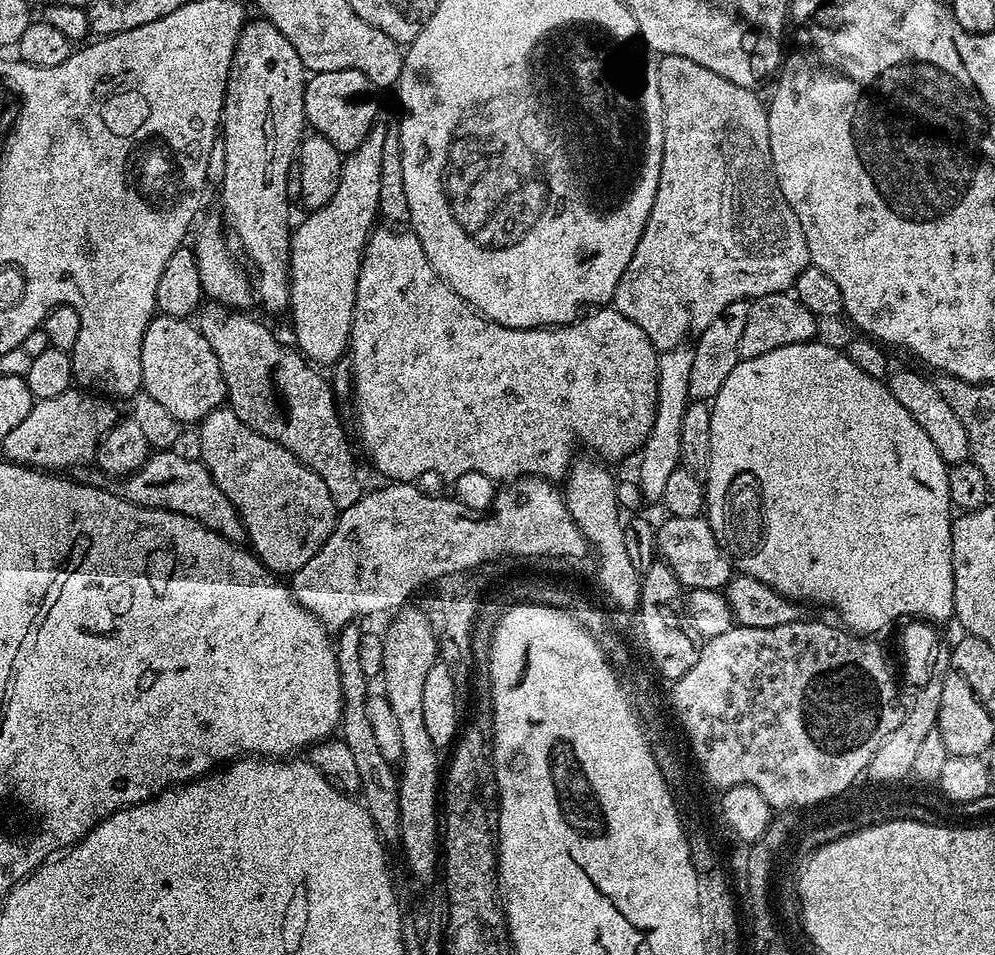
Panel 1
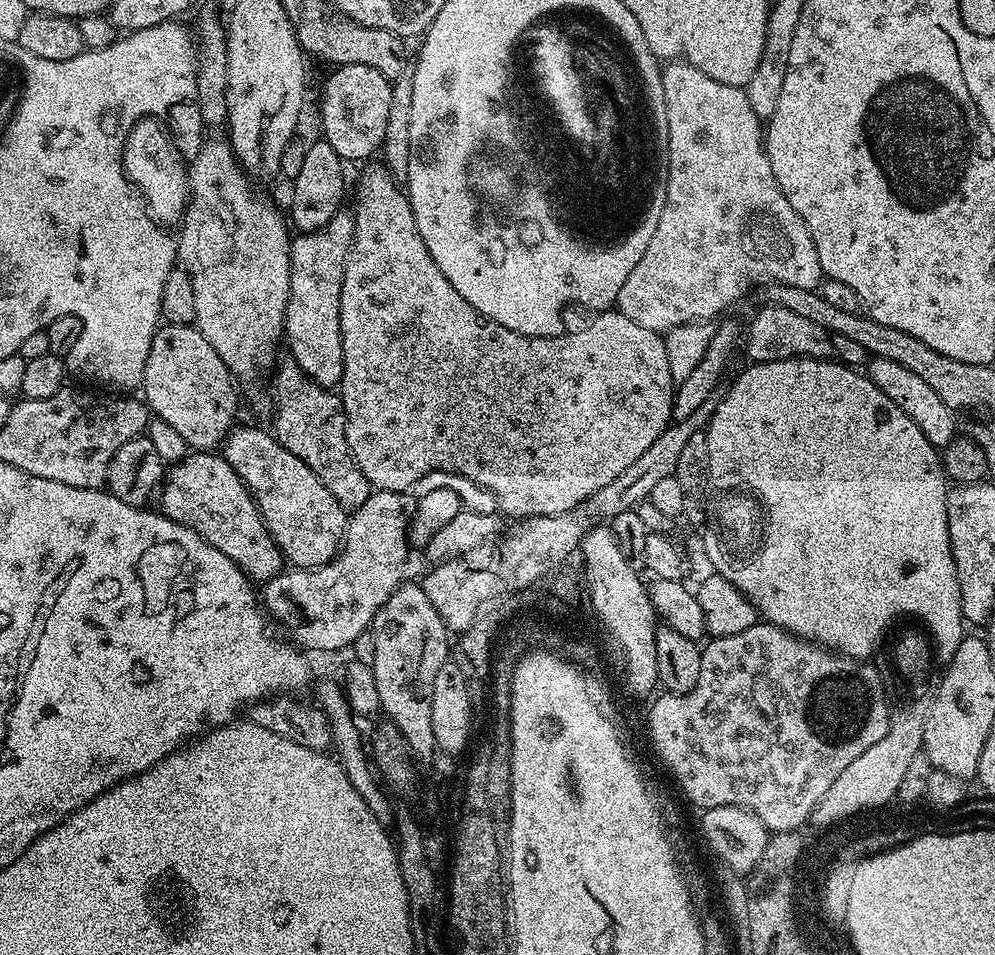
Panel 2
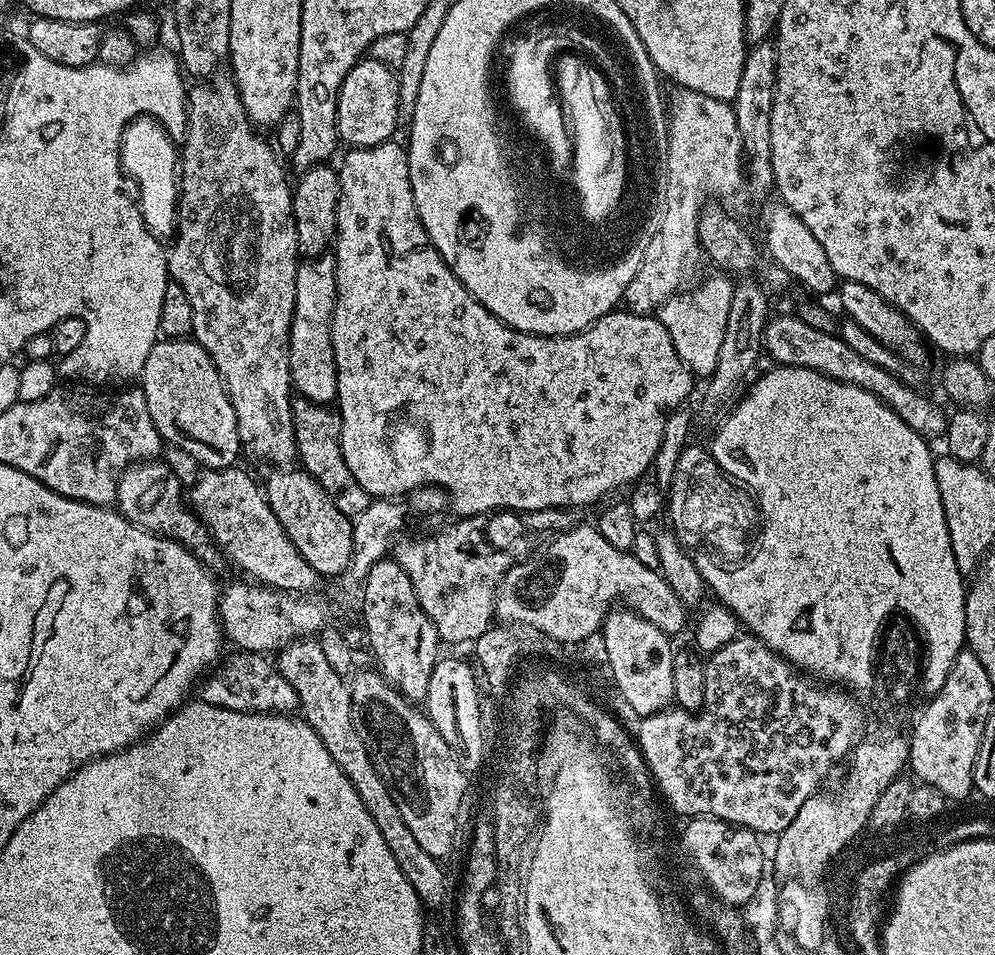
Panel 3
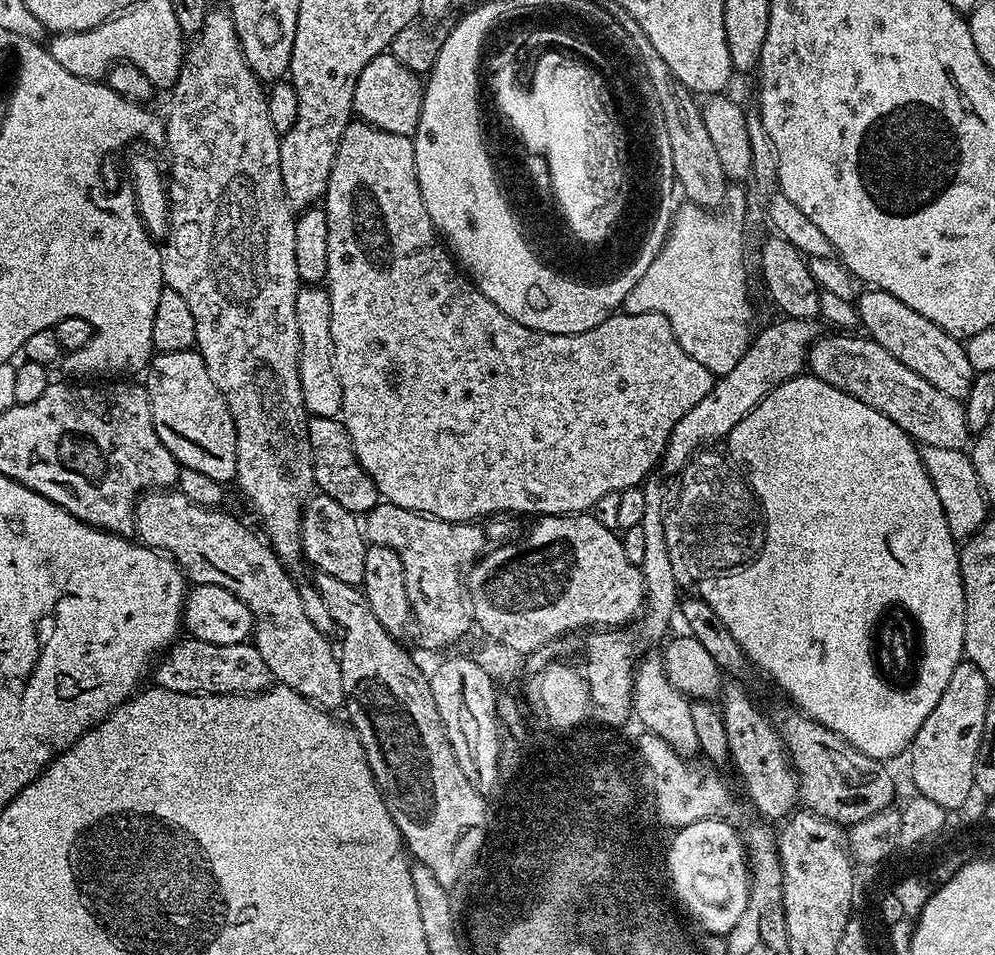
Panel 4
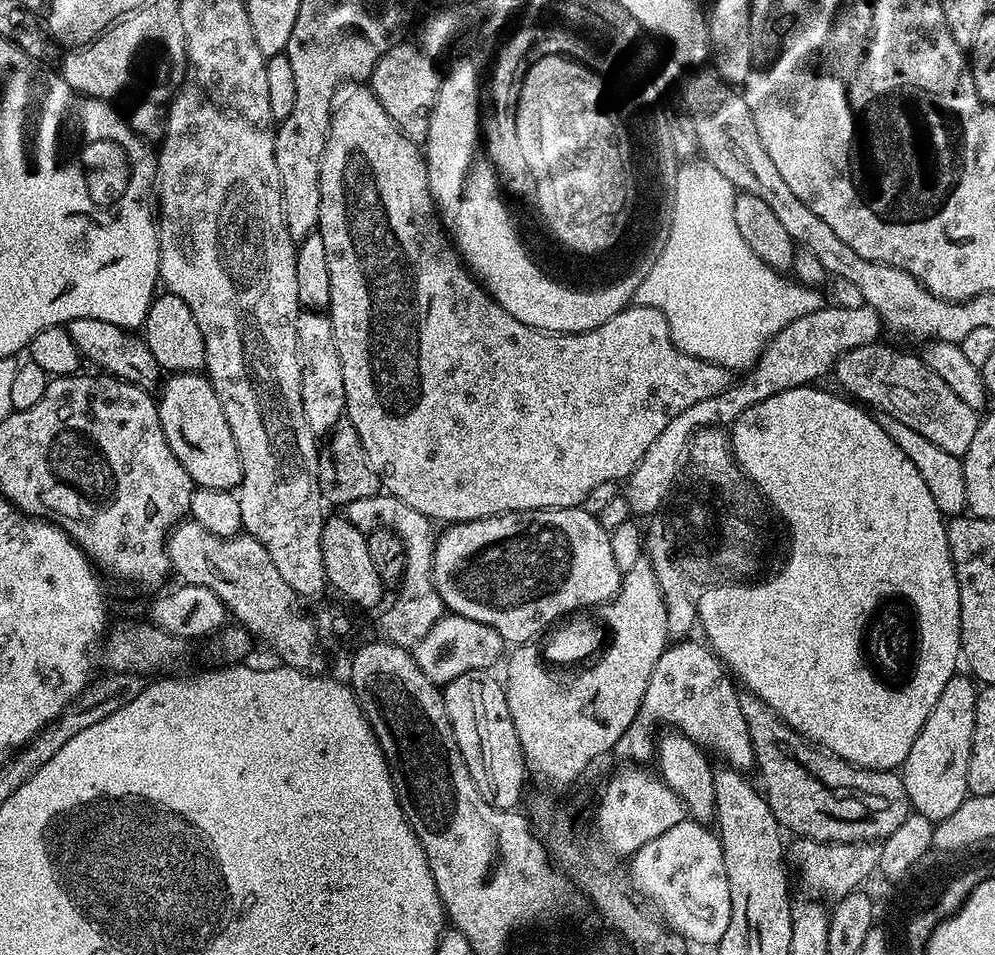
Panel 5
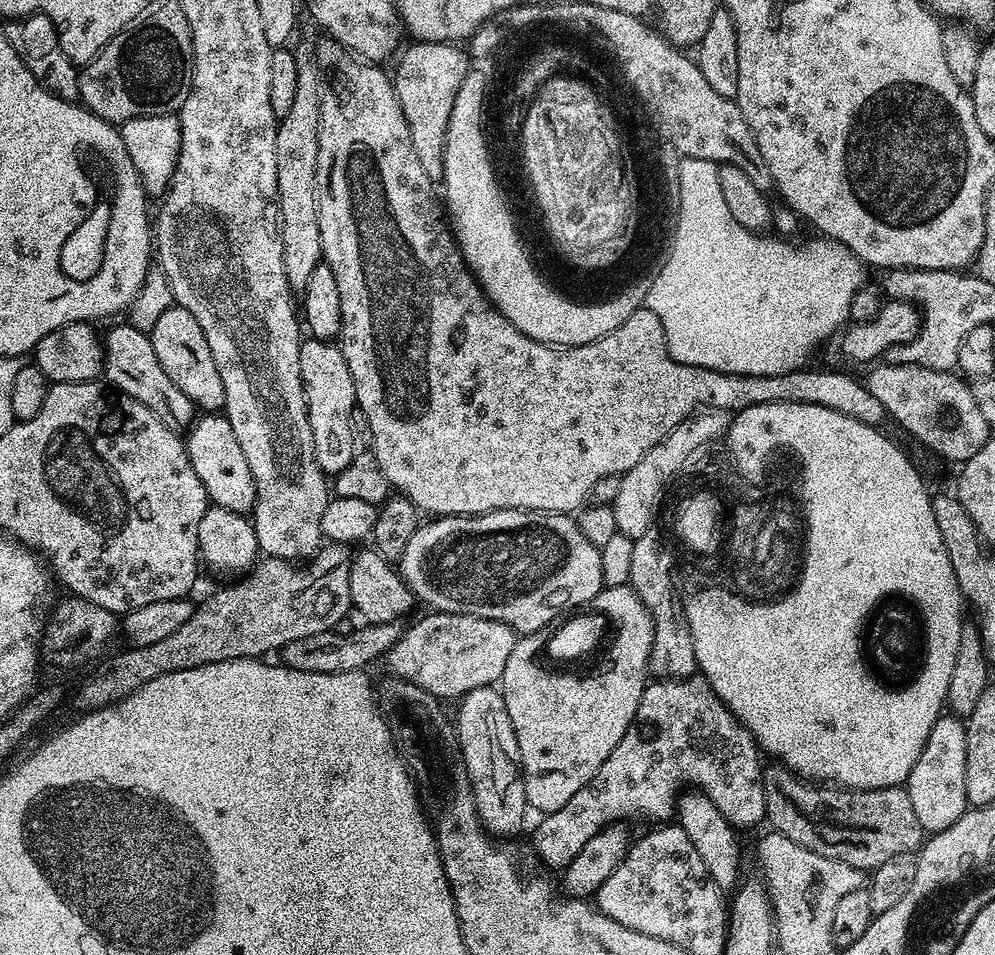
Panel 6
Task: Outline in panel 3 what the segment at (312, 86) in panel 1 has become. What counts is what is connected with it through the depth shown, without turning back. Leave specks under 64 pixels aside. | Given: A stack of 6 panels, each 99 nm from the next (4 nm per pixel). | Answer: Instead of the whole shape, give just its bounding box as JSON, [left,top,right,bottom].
[338,58,402,148]

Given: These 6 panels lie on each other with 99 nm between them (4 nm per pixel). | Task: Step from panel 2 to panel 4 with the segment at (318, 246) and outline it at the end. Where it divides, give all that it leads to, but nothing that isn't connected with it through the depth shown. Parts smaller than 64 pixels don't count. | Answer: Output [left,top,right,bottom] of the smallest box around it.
[294,286,342,417]

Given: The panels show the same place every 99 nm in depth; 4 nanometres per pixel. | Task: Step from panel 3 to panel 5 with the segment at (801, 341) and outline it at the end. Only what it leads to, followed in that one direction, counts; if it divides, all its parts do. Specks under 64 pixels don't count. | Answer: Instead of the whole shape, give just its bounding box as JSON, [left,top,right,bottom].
[834,342,978,457]

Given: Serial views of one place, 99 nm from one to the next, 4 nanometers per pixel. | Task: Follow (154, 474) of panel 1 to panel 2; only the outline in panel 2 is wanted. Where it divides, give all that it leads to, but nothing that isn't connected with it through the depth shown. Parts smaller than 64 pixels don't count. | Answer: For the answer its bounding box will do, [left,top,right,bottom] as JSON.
[158,451,282,582]

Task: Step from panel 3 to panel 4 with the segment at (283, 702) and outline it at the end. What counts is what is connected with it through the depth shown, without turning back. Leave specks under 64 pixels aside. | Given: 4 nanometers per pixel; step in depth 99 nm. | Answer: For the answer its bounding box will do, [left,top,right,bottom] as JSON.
[154,638,272,696]

